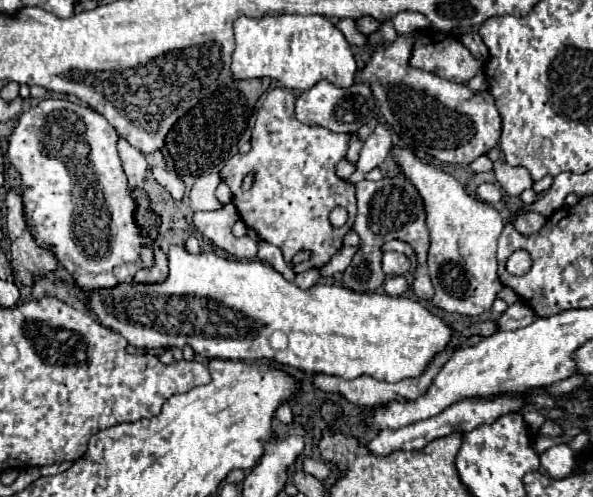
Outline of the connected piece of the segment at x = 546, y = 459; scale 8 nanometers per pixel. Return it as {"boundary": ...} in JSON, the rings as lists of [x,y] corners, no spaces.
{"boundary":[[[556,444],[550,446],[546,452],[540,454],[540,468],[550,478],[566,478],[570,470],[576,466],[576,456],[568,444]]]}

